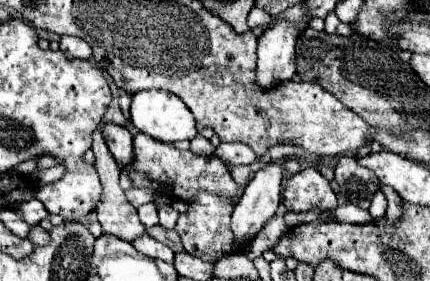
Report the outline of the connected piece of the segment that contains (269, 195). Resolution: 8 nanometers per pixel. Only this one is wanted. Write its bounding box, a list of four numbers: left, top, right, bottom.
[230,162,284,250]

